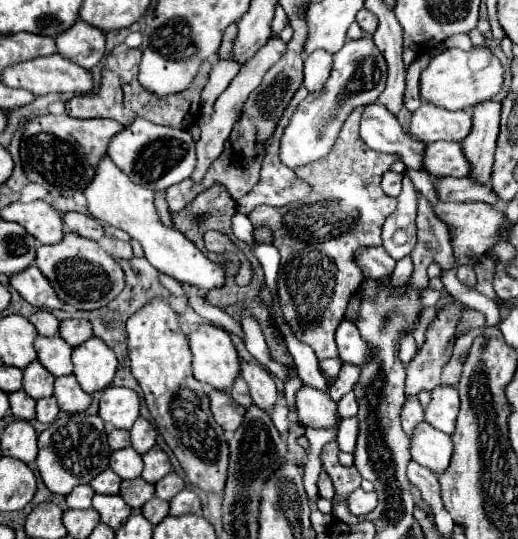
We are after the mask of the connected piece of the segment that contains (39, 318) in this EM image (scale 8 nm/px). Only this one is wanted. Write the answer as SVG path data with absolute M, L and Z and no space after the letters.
M39 310L29 320L37 328L39 336L55 336L59 330L59 320L49 310Z

